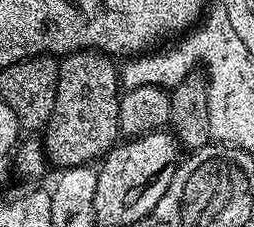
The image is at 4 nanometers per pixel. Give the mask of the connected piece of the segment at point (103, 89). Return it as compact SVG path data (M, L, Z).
M77 50L59 62L55 108L43 130L45 155L57 168L84 166L105 157L119 141L119 66L100 50Z

